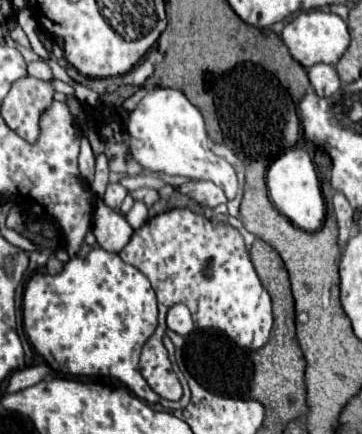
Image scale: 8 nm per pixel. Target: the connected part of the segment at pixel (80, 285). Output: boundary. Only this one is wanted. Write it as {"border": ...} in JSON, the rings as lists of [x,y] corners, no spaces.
{"border":[[[94,247],[84,259],[72,257],[62,273],[33,273],[25,284],[24,291],[24,331],[28,333],[34,349],[46,359],[46,363],[64,375],[96,375],[96,377],[112,377],[122,381],[136,397],[146,403],[160,403],[168,409],[184,409],[190,403],[190,389],[184,379],[184,397],[180,401],[164,401],[156,395],[144,381],[138,369],[140,349],[146,339],[154,333],[158,325],[158,307],[156,295],[150,287],[146,275],[142,275],[136,267],[124,263],[116,253]]]}

